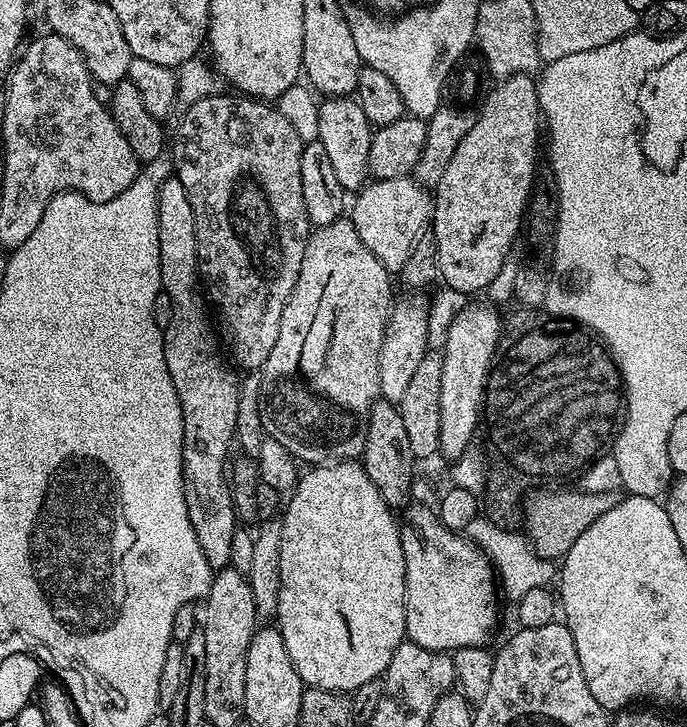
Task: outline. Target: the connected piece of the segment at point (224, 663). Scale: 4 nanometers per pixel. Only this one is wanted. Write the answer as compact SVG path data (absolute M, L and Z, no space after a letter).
M236 566L221 568L212 577L212 585L204 607L204 641L206 642L205 688L208 689L208 704L244 704L246 698L246 650L250 650L250 638L258 627L258 611L255 606L254 594L251 592L249 579Z

